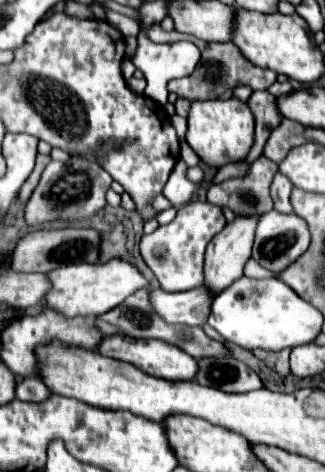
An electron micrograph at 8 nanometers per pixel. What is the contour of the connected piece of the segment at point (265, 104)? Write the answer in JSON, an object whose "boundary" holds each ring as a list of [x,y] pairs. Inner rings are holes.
{"boundary":[[[267,90],[253,92],[251,98],[247,100],[247,104],[257,118],[257,142],[255,142],[255,146],[251,146],[249,154],[243,160],[239,160],[239,164],[251,164],[253,160],[257,160],[263,154],[263,146],[265,146],[269,134],[283,120],[283,116],[277,108],[277,98],[273,94],[269,94]]]}

